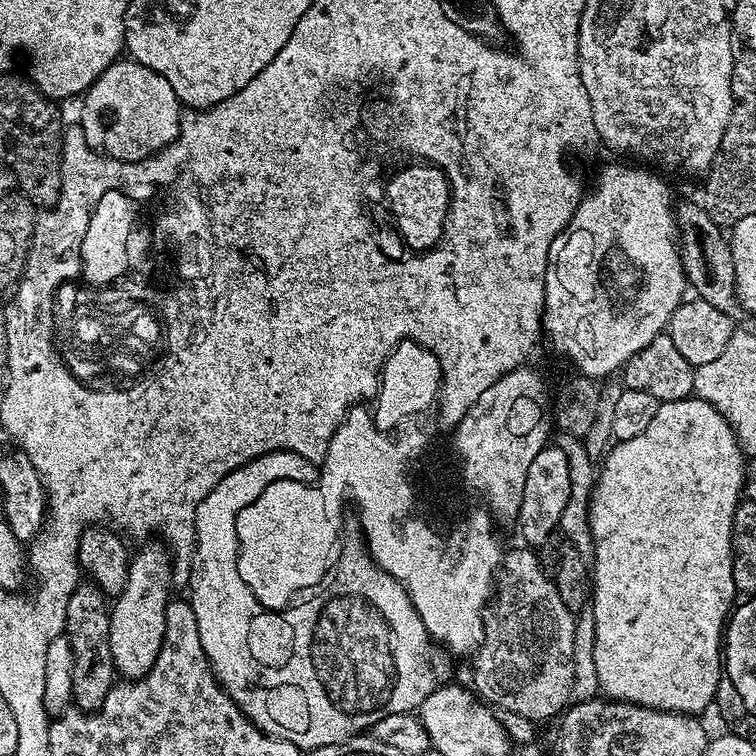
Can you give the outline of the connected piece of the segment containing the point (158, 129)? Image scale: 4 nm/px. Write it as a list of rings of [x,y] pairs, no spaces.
[[[131,58],[117,59],[105,70],[88,91],[84,93],[85,106],[83,107],[82,118],[79,122],[79,129],[86,134],[86,142],[95,152],[105,156],[111,156],[114,160],[127,160],[135,162],[144,160],[160,152],[168,144],[172,144],[180,133],[180,117],[182,105],[180,99],[174,94],[174,86],[162,74],[142,66]]]

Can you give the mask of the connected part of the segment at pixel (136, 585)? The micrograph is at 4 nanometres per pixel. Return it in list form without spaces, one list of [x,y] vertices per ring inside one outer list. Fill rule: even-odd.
[[[163,543],[148,544],[129,562],[125,590],[115,597],[110,611],[110,654],[117,673],[124,680],[140,680],[154,666],[164,645],[166,634],[165,610],[170,603],[168,587],[172,584],[173,565]]]

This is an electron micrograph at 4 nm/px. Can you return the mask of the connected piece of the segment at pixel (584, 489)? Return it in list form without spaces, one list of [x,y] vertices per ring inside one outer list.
[[[603,395],[599,406],[598,418],[590,426],[583,439],[561,435],[558,440],[558,447],[566,454],[566,458],[570,462],[570,470],[572,471],[572,481],[570,482],[570,499],[566,501],[566,506],[562,510],[562,518],[560,519],[559,535],[563,537],[567,543],[572,544],[578,550],[578,554],[585,562],[592,559],[592,531],[590,530],[590,518],[588,517],[588,504],[592,501],[592,487],[596,484],[598,475],[597,469],[592,468],[592,460],[601,459],[607,448],[609,447],[612,431],[611,419],[613,418],[613,395]]]

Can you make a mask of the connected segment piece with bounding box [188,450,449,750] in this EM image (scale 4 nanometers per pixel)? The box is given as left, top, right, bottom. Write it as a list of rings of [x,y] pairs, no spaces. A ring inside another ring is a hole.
[[[290,450],[271,452],[265,456],[254,458],[249,464],[243,464],[241,468],[236,468],[230,474],[226,474],[226,478],[222,478],[222,482],[218,482],[218,486],[214,486],[214,490],[210,490],[210,494],[206,494],[206,498],[202,498],[196,511],[196,553],[192,555],[190,563],[192,573],[188,576],[188,588],[192,591],[190,603],[194,610],[194,618],[198,618],[198,638],[202,638],[202,650],[206,650],[206,658],[210,662],[212,673],[216,675],[216,679],[220,681],[224,691],[228,693],[228,697],[244,711],[246,718],[254,726],[261,728],[265,734],[290,742],[302,750],[307,750],[323,746],[323,744],[332,744],[332,740],[337,742],[351,740],[353,736],[367,733],[378,721],[390,714],[402,714],[419,709],[421,702],[430,694],[434,694],[436,689],[449,679],[449,657],[443,651],[440,653],[432,649],[433,641],[428,635],[422,618],[414,610],[408,597],[408,591],[394,577],[386,574],[373,562],[363,539],[360,538],[356,538],[356,540],[348,538],[343,541],[340,560],[335,567],[335,580],[331,583],[332,594],[331,596],[323,595],[322,604],[310,607],[309,612],[306,612],[307,610],[303,607],[272,611],[260,604],[258,598],[247,588],[246,582],[242,580],[238,572],[236,554],[239,550],[239,542],[236,540],[235,519],[238,517],[238,512],[243,510],[244,504],[248,504],[248,500],[252,500],[252,496],[256,496],[256,492],[260,492],[260,488],[264,488],[264,484],[268,484],[268,480],[281,480],[282,478],[312,480],[312,468],[309,464],[304,464],[304,458]]]

